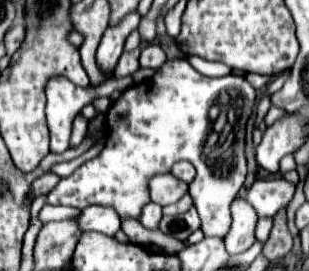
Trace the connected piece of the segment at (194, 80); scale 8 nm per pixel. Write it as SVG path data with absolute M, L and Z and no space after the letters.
M185 58L167 60L151 80L133 84L121 94L117 102L105 114L107 146L99 156L81 164L71 176L63 178L49 194L45 204L51 206L75 206L87 208L91 204L111 206L121 218L139 218L141 208L149 202L147 182L157 172L169 172L173 164L187 160L195 166L197 176L189 184L189 194L201 218L201 230L205 236L223 238L231 226L229 206L235 200L239 188L245 182L245 126L255 106L255 90L243 76L221 76L209 78L197 72Z

